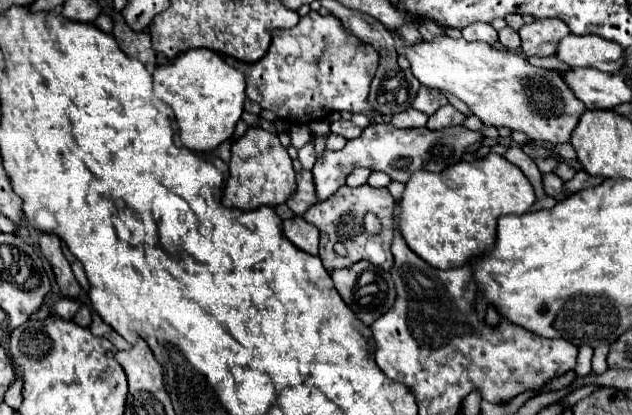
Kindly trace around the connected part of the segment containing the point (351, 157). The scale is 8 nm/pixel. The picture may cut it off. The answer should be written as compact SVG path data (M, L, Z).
M369 124L363 134L359 138L353 138L347 142L347 146L339 152L333 152L333 150L325 150L315 166L313 166L313 176L315 176L315 186L317 186L317 198L319 200L327 200L331 194L337 192L337 188L341 188L345 184L345 178L347 174L355 168L355 166L365 166L369 170L381 170L385 174L389 174L393 180L397 182L407 182L411 178L411 174L415 170L429 170L429 172L441 172L453 164L457 164L457 156L461 160L461 156L465 154L465 148L469 144L475 144L475 142L481 142L481 134L479 132L473 132L473 130L465 130L461 126L453 126L453 128L443 128L443 130L427 130L427 128L413 128L413 130L399 130L391 124Z

